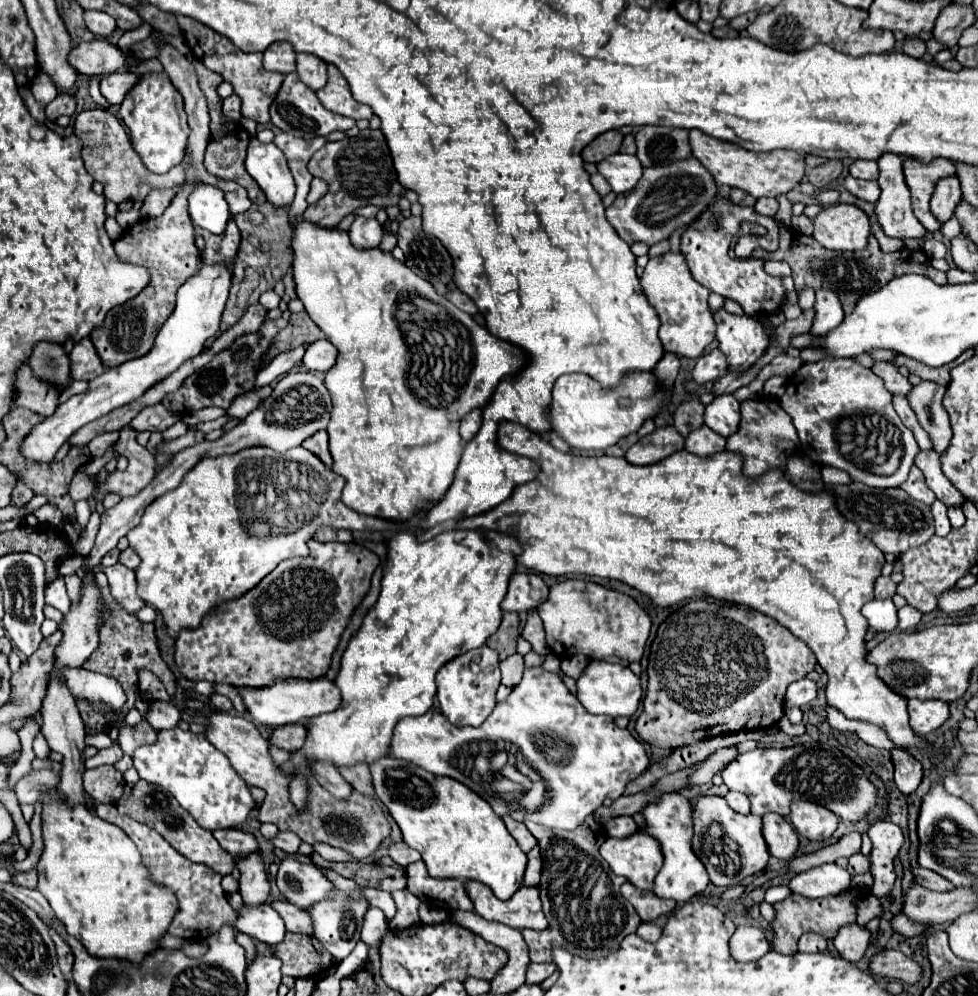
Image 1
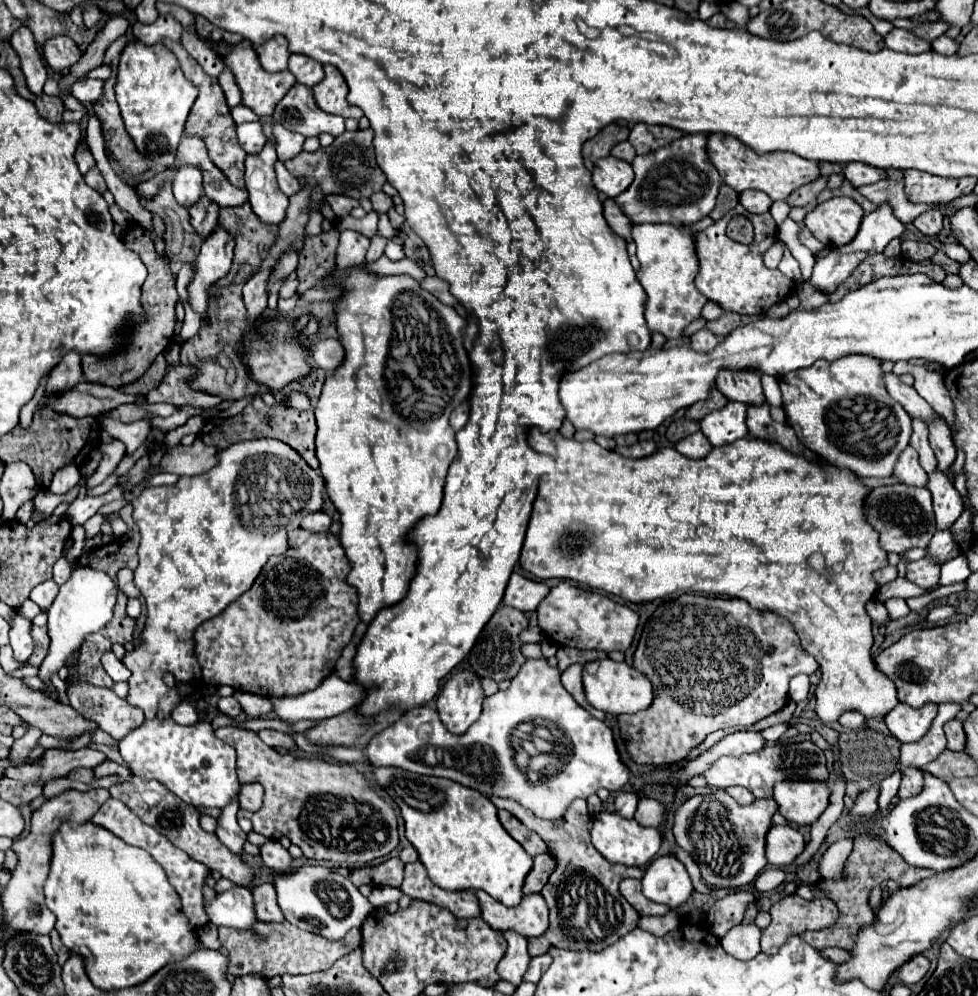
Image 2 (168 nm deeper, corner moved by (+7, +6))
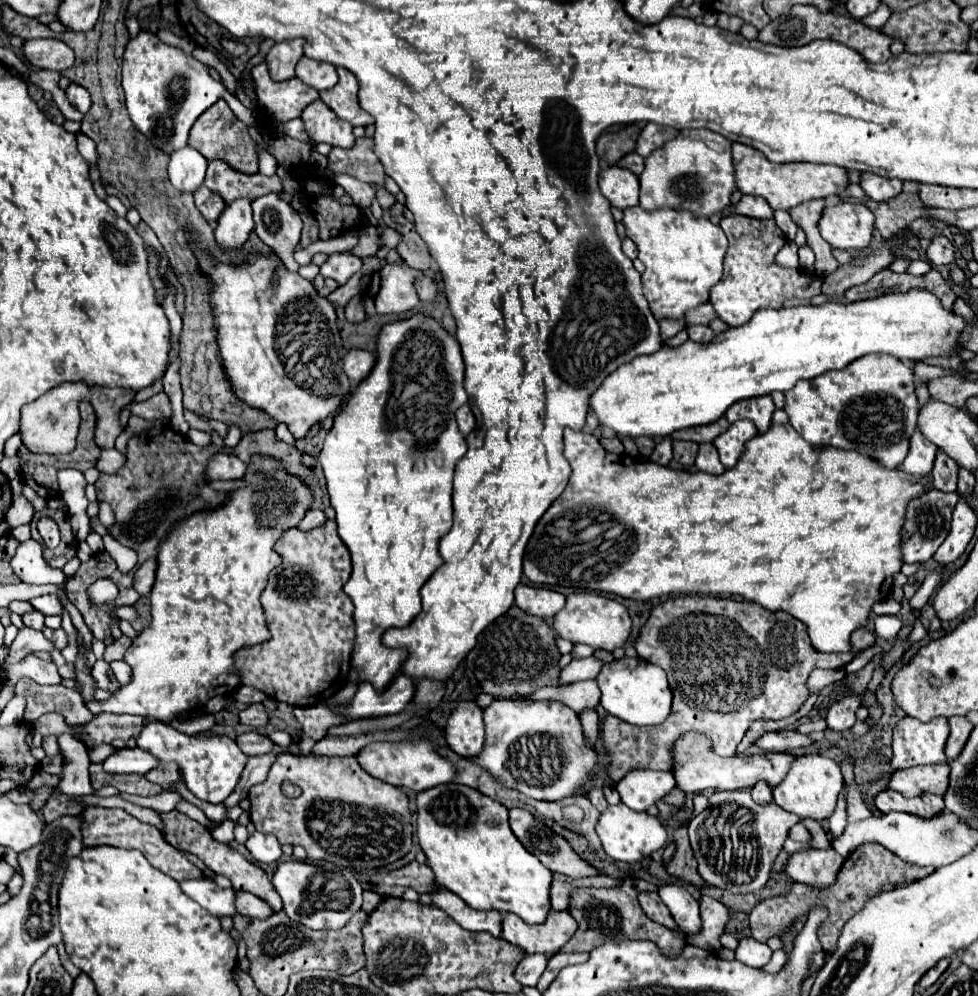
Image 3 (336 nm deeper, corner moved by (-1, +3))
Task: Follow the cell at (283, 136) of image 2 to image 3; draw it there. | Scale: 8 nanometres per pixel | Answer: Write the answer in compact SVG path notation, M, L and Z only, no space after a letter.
M295 118L295 120L285 122L285 124L283 124L283 132L285 132L287 136L297 138L297 140L303 140L303 142L309 140L309 136L307 136L307 132L305 132L305 128L303 128L303 120L301 120L301 118Z

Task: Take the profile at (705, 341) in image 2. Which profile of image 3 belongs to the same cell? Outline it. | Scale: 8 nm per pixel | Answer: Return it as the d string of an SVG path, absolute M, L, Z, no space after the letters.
M689 324L687 326L687 334L689 334L689 340L701 342L701 344L703 342L711 342L713 336L715 336L715 332L705 324Z

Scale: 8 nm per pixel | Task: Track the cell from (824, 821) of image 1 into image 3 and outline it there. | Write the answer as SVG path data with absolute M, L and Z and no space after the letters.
M801 754L793 760L787 776L781 784L773 788L773 800L787 812L793 812L801 818L813 818L817 822L827 820L837 802L837 794L843 788L843 774L835 760L821 754Z

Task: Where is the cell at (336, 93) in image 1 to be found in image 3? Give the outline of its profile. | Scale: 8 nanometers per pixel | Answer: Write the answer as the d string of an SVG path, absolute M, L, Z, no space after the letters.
M337 68L337 72L339 72L339 82L331 90L323 90L321 100L339 118L351 122L353 126L369 126L369 124L373 124L373 116L367 114L365 110L361 110L361 106L359 106L357 78L345 68Z

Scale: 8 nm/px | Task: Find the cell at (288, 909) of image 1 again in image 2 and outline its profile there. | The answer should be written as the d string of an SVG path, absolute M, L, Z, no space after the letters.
M263 883L259 887L255 887L253 891L253 901L255 901L255 913L259 917L259 921L265 923L279 923L285 921L283 911L277 905L277 893L275 887L271 883Z

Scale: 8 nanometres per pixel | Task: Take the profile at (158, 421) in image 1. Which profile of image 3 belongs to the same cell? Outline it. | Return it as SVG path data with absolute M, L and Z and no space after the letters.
M61 470L59 472L59 490L61 498L69 508L69 520L77 542L85 542L89 534L89 516L87 516L87 498L85 498L85 478L79 470Z

